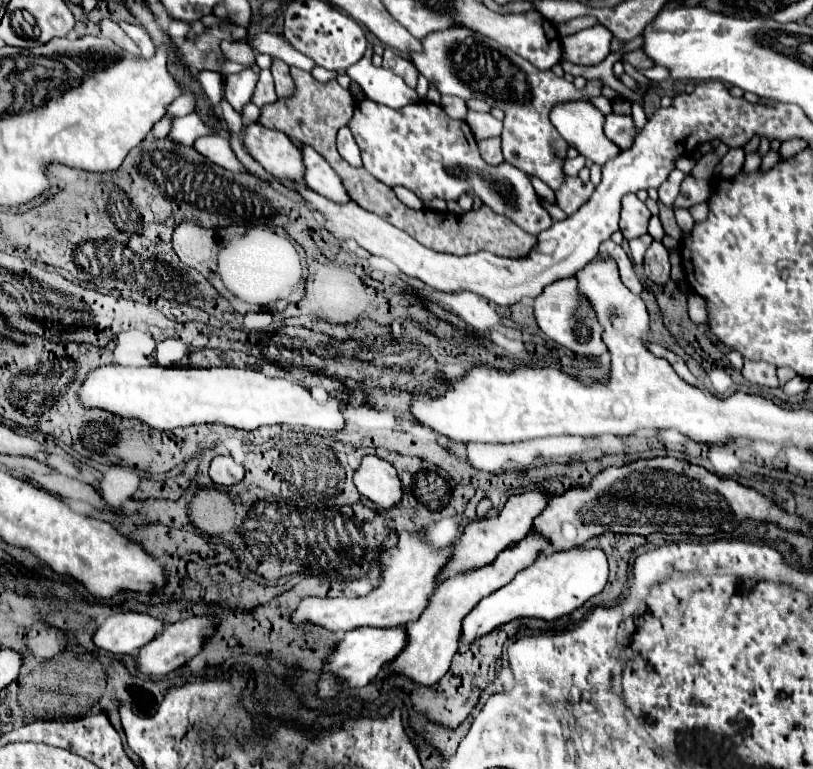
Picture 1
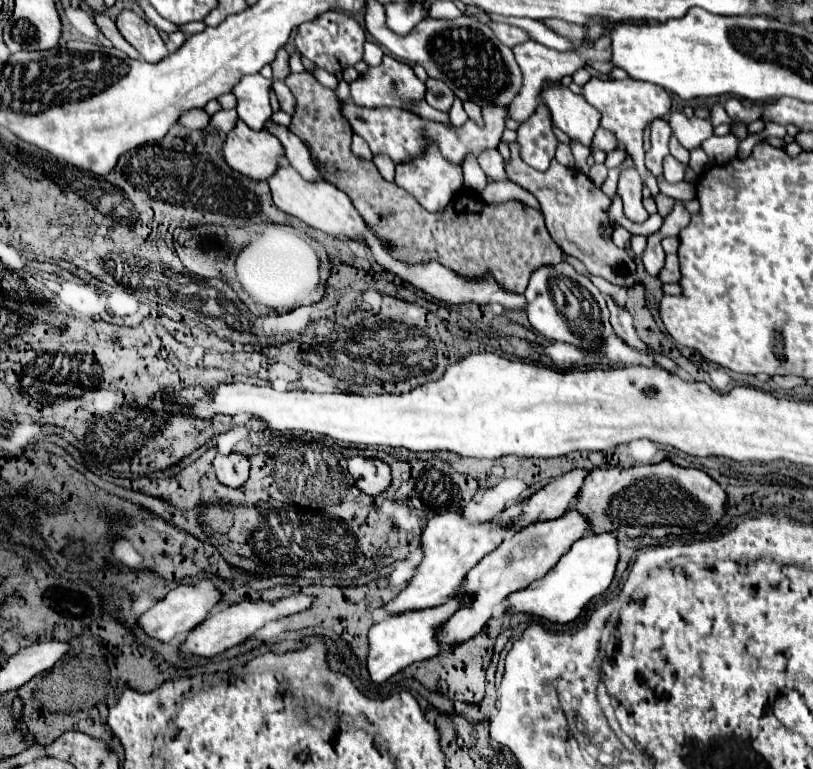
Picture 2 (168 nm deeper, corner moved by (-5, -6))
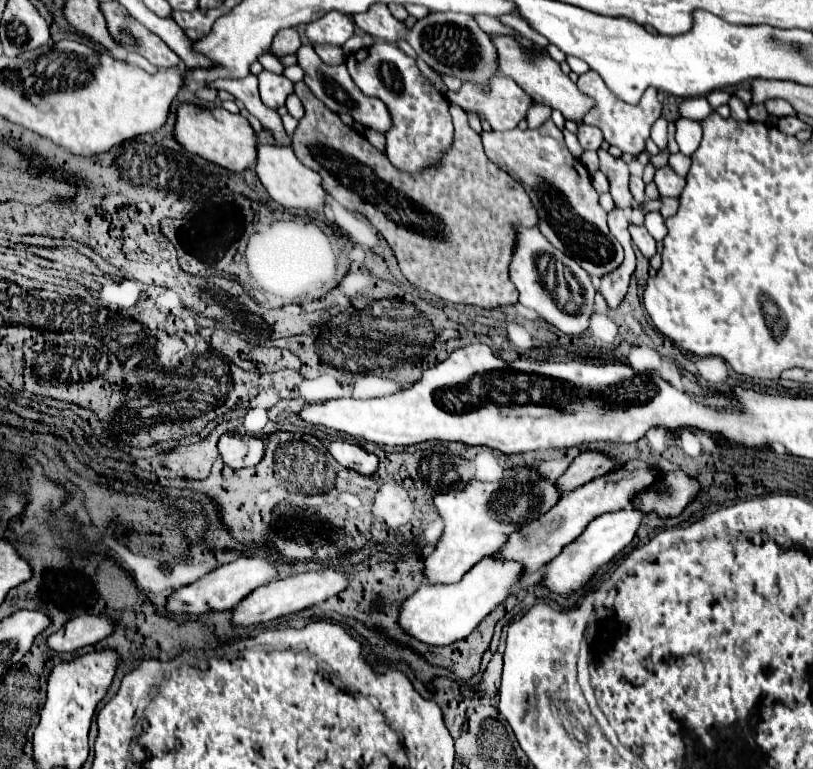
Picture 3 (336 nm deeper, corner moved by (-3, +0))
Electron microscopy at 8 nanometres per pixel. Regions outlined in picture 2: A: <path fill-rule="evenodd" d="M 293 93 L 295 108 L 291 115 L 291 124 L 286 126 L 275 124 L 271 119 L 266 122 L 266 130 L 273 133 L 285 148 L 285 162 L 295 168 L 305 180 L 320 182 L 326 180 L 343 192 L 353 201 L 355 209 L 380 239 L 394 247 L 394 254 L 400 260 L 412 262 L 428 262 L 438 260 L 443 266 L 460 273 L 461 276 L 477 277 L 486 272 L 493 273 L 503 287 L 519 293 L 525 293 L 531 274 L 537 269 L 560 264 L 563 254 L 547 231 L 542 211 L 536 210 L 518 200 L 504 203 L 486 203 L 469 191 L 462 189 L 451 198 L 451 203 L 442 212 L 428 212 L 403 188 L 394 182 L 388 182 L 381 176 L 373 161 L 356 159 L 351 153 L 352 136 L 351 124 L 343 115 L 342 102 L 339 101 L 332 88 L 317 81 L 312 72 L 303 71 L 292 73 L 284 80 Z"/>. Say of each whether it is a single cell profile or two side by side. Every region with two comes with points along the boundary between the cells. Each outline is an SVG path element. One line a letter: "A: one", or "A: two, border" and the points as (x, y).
A: two, border (287, 129), (294, 133), (310, 151), (319, 172), (324, 178)

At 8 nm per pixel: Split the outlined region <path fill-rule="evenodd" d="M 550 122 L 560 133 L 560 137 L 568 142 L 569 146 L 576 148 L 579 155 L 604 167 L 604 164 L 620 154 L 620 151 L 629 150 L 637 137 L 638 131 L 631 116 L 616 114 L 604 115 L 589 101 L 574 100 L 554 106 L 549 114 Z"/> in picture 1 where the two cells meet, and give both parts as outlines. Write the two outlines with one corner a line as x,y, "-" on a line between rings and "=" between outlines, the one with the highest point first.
574,100
554,106
549,114
550,122
560,133
560,137
568,142
569,146
576,148
579,155
604,167
604,164
620,154
620,148
604,134
605,115
589,101
=
614,112
605,116
603,130
607,138
614,142
620,148
620,151
629,150
638,133
635,130
632,115
627,116

